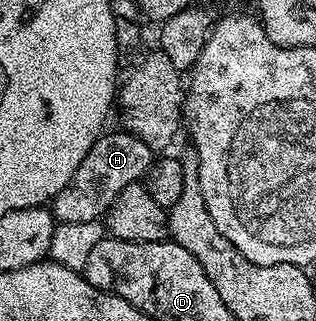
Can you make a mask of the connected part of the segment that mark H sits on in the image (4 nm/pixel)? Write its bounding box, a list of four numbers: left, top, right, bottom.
[49,132,153,224]

